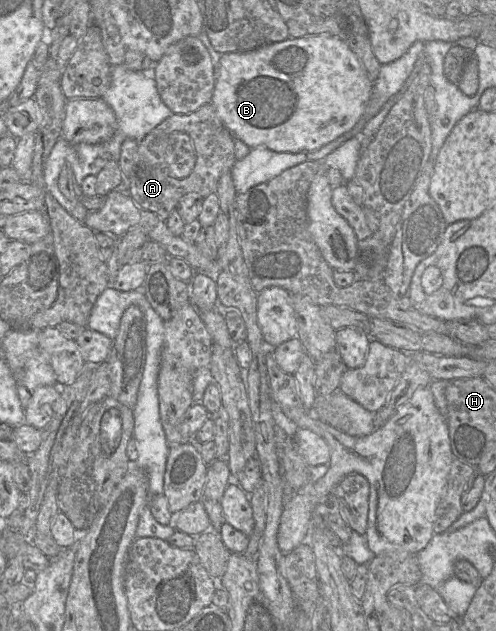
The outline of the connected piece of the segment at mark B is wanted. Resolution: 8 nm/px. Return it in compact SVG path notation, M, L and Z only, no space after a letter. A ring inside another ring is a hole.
M320 34L290 37L248 52L221 54L211 102L232 136L250 148L298 153L317 150L352 129L364 113L372 88L351 49L335 36Z

